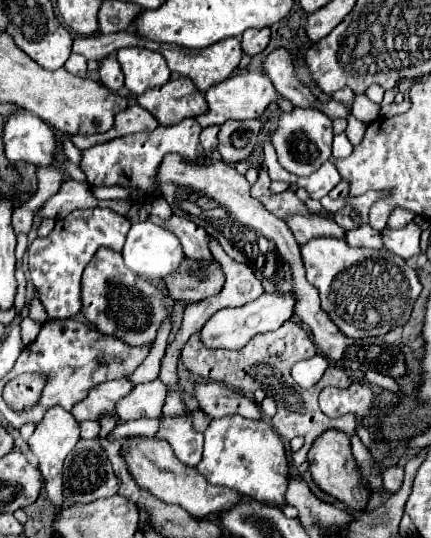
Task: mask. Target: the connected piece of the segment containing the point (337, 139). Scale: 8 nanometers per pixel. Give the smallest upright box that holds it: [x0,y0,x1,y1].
[332,132,354,158]

